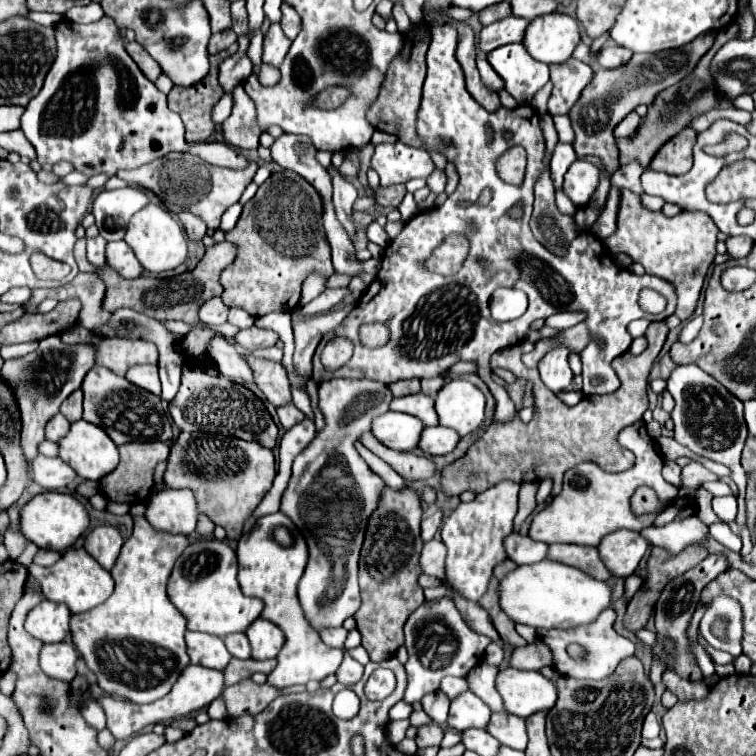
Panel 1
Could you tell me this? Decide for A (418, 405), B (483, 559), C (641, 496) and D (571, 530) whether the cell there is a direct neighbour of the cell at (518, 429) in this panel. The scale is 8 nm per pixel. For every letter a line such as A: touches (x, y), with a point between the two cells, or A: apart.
A: apart
B: touches (499, 482)
C: apart
D: touches (600, 466)

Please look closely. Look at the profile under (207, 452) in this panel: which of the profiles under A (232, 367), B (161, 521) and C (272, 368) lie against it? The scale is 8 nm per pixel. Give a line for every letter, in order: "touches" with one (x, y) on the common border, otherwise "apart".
A: apart
B: touches (190, 490)
C: apart

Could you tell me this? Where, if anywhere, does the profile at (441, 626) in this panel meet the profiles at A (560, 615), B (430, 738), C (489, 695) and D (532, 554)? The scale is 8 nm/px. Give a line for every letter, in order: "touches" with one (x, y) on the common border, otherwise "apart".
A: apart
B: apart
C: touches (472, 667)
D: apart

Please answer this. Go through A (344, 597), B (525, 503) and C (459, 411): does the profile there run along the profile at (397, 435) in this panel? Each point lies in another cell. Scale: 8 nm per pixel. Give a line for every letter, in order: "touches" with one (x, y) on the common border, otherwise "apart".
A: touches (374, 418)
B: apart
C: apart

